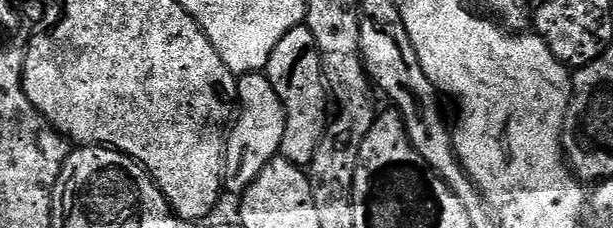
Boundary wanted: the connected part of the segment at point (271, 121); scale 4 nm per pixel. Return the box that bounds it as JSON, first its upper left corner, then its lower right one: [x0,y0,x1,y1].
[223,74,285,194]

